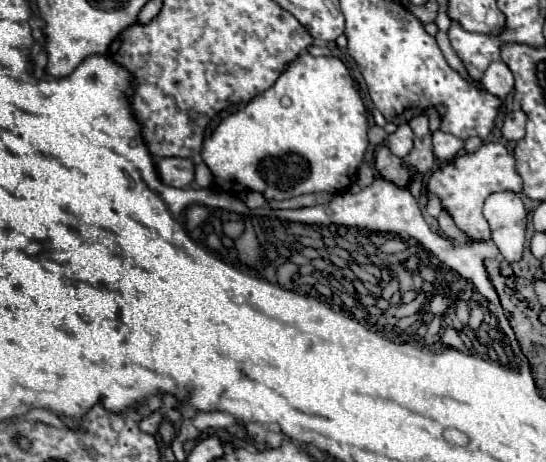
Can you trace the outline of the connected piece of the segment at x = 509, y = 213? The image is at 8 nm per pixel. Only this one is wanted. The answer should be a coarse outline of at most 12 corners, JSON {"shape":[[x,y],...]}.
{"shape":[[493,192],[483,214],[493,242],[522,258],[527,211],[515,192]]}

